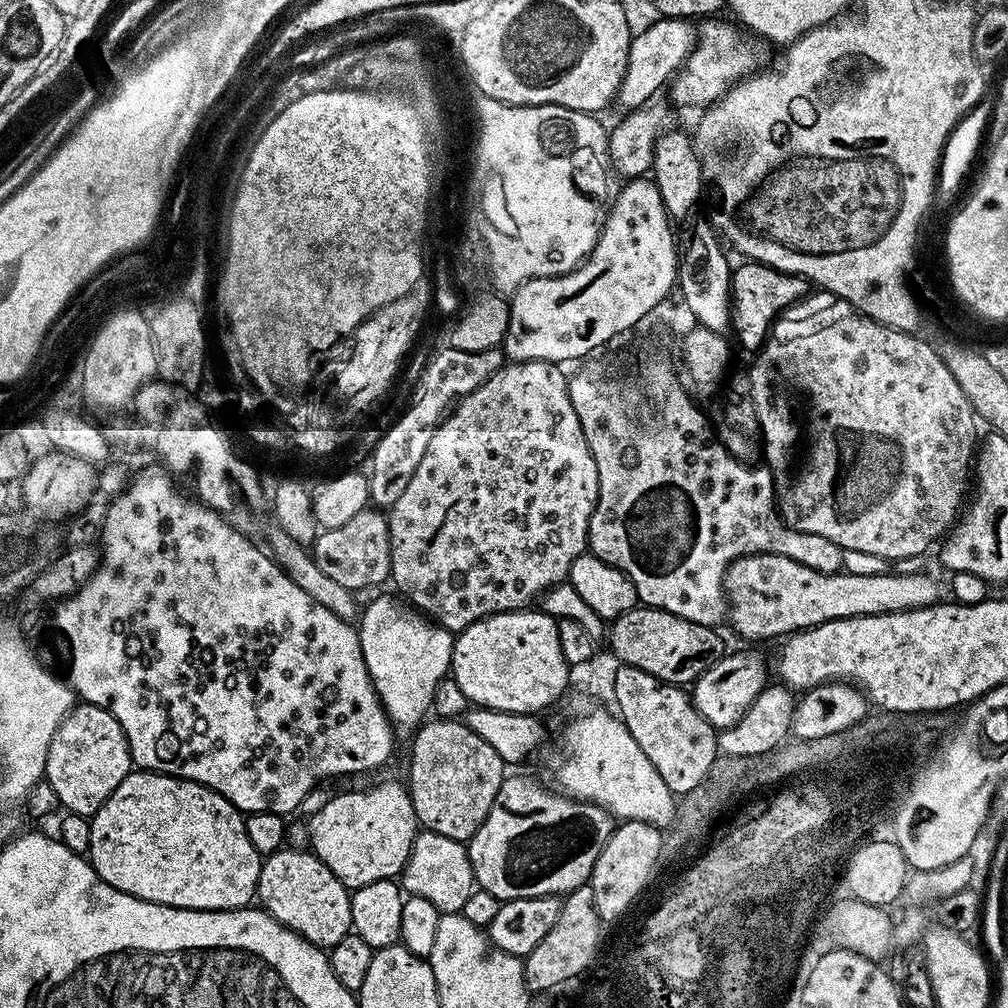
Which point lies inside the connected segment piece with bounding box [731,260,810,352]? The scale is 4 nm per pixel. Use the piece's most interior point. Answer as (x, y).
(758, 293)

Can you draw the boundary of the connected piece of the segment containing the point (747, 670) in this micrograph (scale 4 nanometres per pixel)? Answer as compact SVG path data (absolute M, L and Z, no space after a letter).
M736 652L725 654L710 670L706 670L691 685L690 697L692 705L710 722L713 728L723 730L734 726L746 714L748 707L758 698L758 694L769 683L770 668L756 652Z

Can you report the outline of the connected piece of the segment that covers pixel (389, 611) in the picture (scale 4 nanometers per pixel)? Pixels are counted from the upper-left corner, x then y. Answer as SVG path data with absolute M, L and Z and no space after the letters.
M382 595L359 613L360 649L388 719L393 725L412 730L425 719L424 708L426 712L431 705L440 680L449 675L454 636L411 604L392 596Z

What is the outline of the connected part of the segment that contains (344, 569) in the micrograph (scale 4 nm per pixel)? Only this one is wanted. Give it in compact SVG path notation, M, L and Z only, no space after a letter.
M369 506L363 508L346 526L325 528L310 545L312 557L316 559L318 570L338 586L346 586L351 592L359 587L373 584L383 585L392 575L390 562L390 530L388 518L383 511Z

